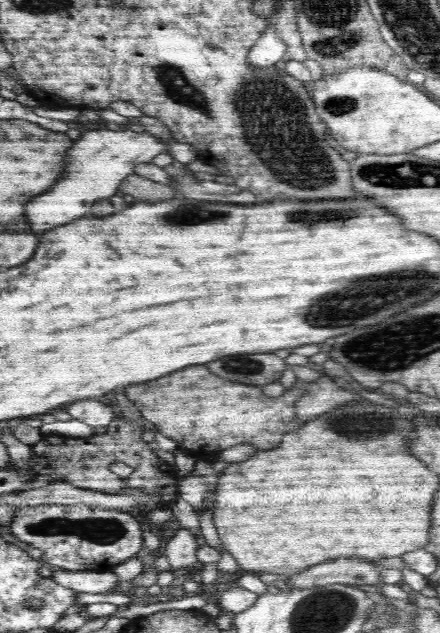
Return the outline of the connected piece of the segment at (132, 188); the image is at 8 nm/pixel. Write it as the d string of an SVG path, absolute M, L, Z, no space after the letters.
M138 173L126 176L119 186L122 192L134 196L136 200L156 202L156 200L170 200L174 196L174 188L171 185L160 184L149 178L144 178Z

